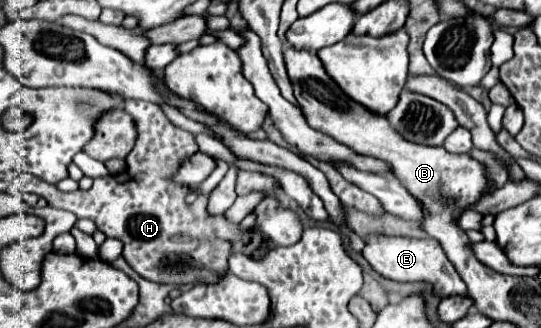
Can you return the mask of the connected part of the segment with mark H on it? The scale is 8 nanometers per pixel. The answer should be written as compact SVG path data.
M126 100L124 110L134 118L134 122L138 126L138 140L136 140L134 150L130 152L128 168L122 174L116 174L110 178L96 178L92 188L86 192L80 192L80 190L78 192L60 192L56 186L46 184L32 174L20 174L16 178L18 190L34 192L34 194L42 196L54 208L70 210L78 218L94 220L98 230L102 230L106 236L122 240L122 244L124 244L122 256L140 276L160 282L160 284L194 284L198 280L202 280L202 282L218 280L222 276L222 272L226 272L226 268L228 268L230 254L242 252L250 258L262 258L268 250L274 248L274 244L258 230L242 232L238 228L238 224L230 224L224 216L210 216L206 212L208 196L200 196L194 204L184 202L184 196L188 190L184 186L178 186L170 178L176 172L176 168L180 166L180 162L188 154L194 154L198 150L196 140L190 132L170 124L170 120L166 120L166 114L162 112L162 108L158 108L156 104L142 102L142 100Z

